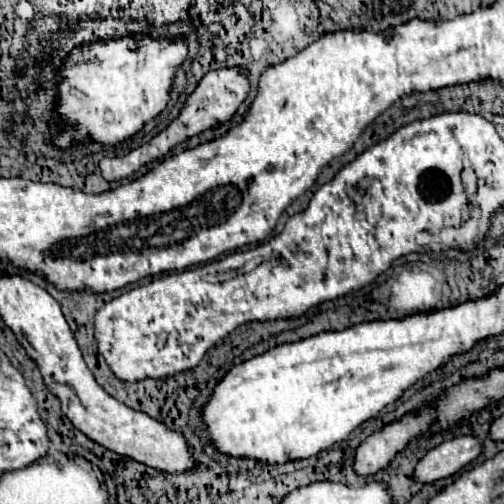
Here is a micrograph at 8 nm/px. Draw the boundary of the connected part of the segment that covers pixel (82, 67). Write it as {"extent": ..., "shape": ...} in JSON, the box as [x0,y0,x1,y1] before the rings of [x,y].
{"extent":[58,35,188,147],"shape":[[[148,35],[106,43],[96,41],[74,49],[60,71],[62,83],[58,87],[58,111],[74,129],[58,135],[58,147],[68,147],[84,139],[116,145],[138,133],[146,121],[154,119],[166,107],[174,69],[186,55],[188,47],[184,41],[156,41]]]}

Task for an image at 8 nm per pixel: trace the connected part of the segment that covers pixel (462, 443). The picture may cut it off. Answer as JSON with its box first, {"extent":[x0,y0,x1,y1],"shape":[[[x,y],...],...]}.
{"extent":[414,435,484,483],"shape":[[[458,435],[452,437],[426,453],[424,459],[416,465],[414,479],[422,483],[432,483],[444,477],[458,473],[470,461],[482,453],[484,445],[476,435]]]}

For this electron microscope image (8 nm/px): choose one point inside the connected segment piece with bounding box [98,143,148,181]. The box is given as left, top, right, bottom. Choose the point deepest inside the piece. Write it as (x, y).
(112, 168)

